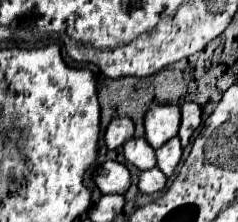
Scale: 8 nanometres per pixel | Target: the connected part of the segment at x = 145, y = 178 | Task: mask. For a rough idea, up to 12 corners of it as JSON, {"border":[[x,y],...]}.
{"border":[[159,167],[139,175],[143,193],[159,193],[165,189],[167,177]]}

